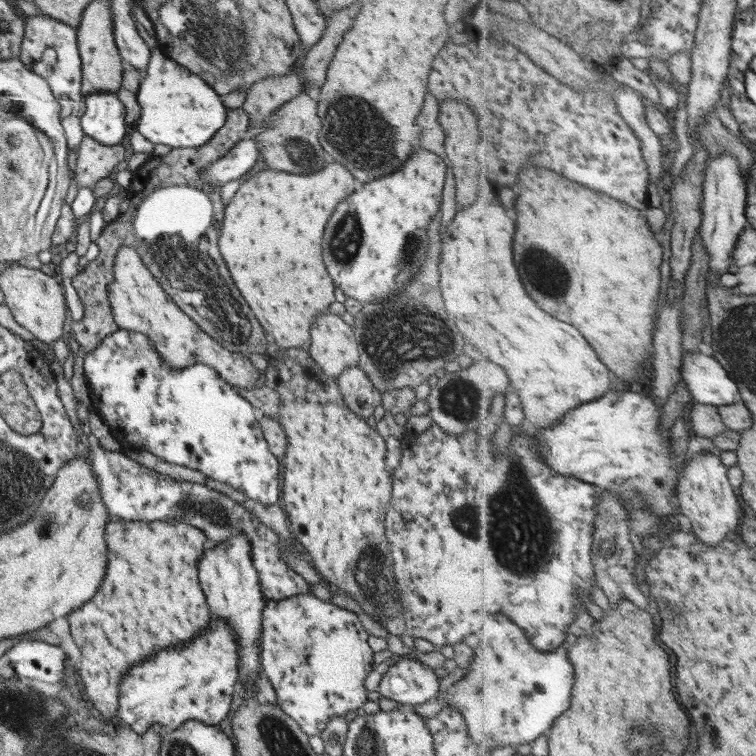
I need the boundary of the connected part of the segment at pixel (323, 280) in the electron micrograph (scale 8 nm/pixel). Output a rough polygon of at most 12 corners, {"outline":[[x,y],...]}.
{"outline":[[329,159],[260,170],[224,205],[219,252],[281,349],[335,301],[321,236],[357,185]]}

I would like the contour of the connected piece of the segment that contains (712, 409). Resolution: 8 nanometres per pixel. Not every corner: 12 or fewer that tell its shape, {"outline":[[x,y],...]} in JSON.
{"outline":[[695,402],[692,433],[711,440],[728,430],[718,406]]}

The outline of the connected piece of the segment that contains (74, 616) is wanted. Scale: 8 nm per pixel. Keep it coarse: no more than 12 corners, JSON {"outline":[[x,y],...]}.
{"outline":[[111,518],[93,597],[65,617],[97,718],[119,682],[211,614],[208,538]]}

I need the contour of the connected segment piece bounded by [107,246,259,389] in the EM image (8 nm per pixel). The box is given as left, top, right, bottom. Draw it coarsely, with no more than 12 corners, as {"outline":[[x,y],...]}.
{"outline":[[131,246],[108,285],[118,329],[147,336],[171,368],[210,366],[253,389],[247,355],[202,332]]}

